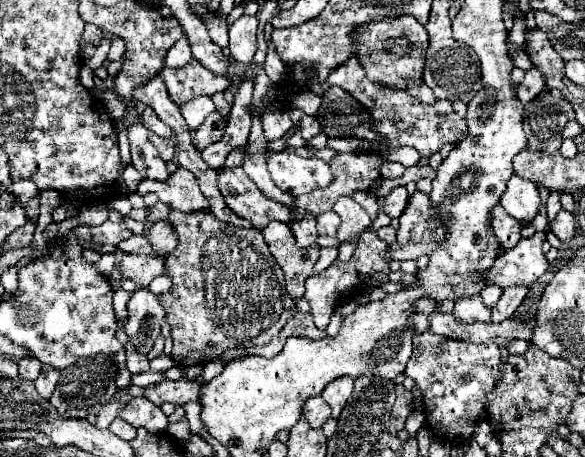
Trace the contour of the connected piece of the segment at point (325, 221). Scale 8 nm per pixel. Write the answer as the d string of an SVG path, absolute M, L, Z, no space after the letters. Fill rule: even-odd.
M334 210L318 214L316 222L318 222L318 234L320 236L334 236L338 226L340 226L340 218L338 218L338 214Z

